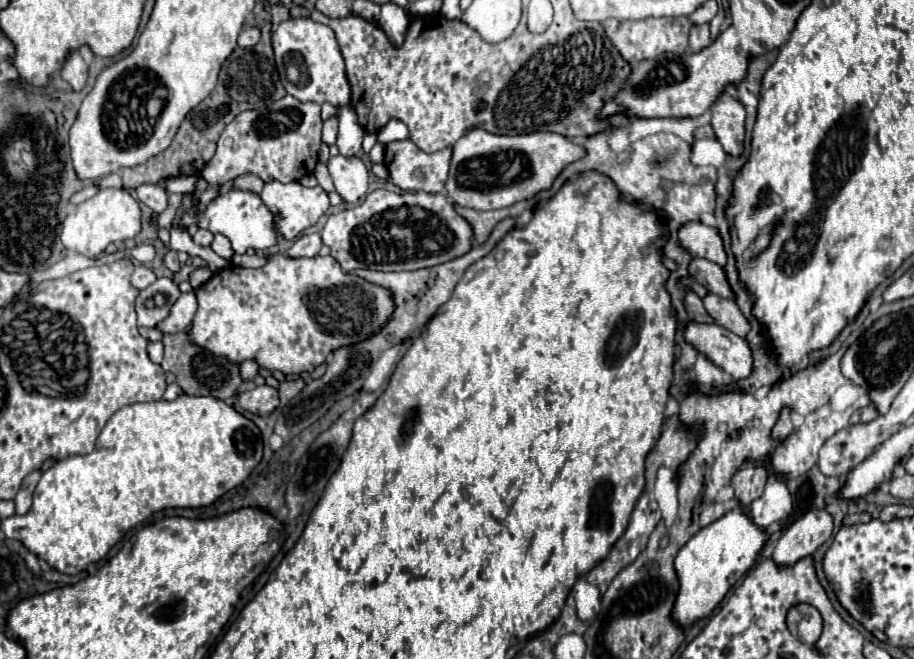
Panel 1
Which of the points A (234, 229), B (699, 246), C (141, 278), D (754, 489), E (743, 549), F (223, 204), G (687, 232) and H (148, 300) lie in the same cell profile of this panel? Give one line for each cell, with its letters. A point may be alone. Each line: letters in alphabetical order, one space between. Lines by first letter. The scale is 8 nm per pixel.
A F
B G
C
D
E
H

